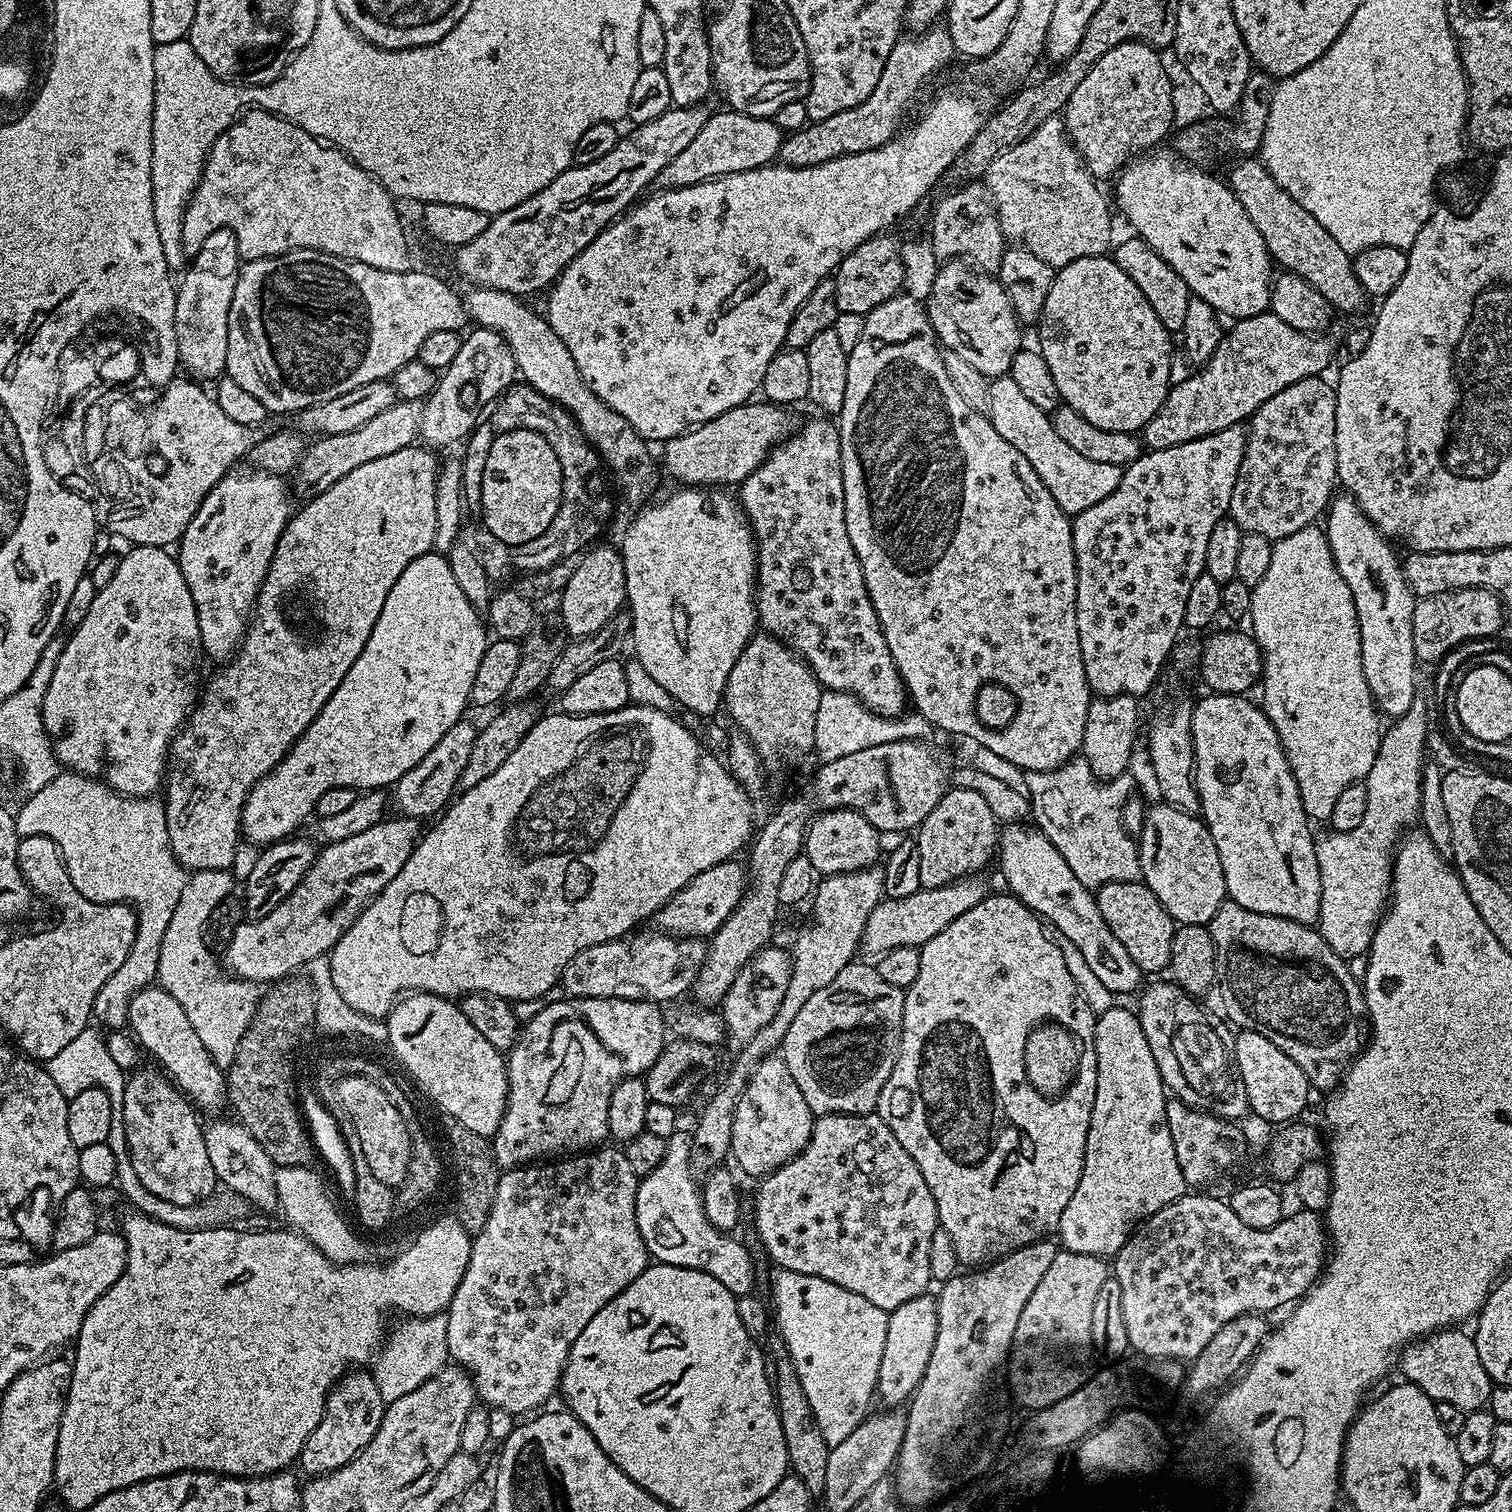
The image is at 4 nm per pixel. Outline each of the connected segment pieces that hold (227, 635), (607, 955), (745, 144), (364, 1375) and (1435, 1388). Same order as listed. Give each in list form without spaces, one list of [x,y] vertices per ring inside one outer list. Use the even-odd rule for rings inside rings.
[[[237,467],[209,490],[206,498],[198,506],[194,518],[190,518],[186,530],[180,535],[180,569],[186,578],[186,586],[190,586],[190,598],[194,598],[200,647],[207,659],[209,656],[212,660],[220,660],[219,662],[227,661],[239,649],[240,641],[248,631],[248,621],[256,606],[256,595],[260,593],[260,587],[274,558],[278,538],[292,519],[294,505],[286,481],[284,476],[275,476],[261,468]]]
[[[652,930],[649,936],[636,935],[607,940],[574,954],[560,976],[565,993],[572,998],[679,1001],[683,997],[680,995],[691,989],[698,974],[704,960],[705,945],[696,938],[681,938],[659,930]]]
[[[731,110],[723,111],[713,111],[706,126],[702,126],[702,130],[698,130],[697,136],[690,141],[690,146],[686,146],[686,150],[681,150],[678,158],[674,158],[674,162],[658,170],[654,181],[657,189],[694,186],[698,182],[706,182],[719,176],[763,168],[771,165],[779,157],[780,143],[784,141],[785,133],[776,125],[775,119],[747,116]]]
[[[345,1371],[328,1392],[322,1422],[318,1422],[318,1426],[314,1426],[314,1434],[306,1438],[300,1451],[298,1468],[309,1472],[307,1474],[309,1477],[315,1478],[346,1466],[346,1462],[353,1460],[368,1445],[370,1438],[378,1434],[378,1426],[384,1417],[385,1407],[371,1371]]]
[[[1460,1326],[1441,1328],[1413,1340],[1401,1352],[1398,1368],[1404,1371],[1407,1383],[1420,1385],[1437,1404],[1456,1405],[1467,1414],[1481,1411],[1487,1405],[1494,1385],[1490,1374],[1486,1374],[1486,1366],[1482,1366],[1482,1358],[1478,1358],[1475,1339],[1464,1330]]]

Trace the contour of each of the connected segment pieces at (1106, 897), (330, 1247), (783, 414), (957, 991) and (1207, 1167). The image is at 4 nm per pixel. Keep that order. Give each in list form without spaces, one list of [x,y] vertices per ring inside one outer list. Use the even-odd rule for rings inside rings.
[[[1122,881],[1120,884],[1106,884],[1095,889],[1098,910],[1106,918],[1114,938],[1126,946],[1130,958],[1140,967],[1141,973],[1160,972],[1172,963],[1172,939],[1177,925],[1170,913],[1154,898],[1154,894],[1142,882]]]
[[[279,1167],[275,1174],[276,1200],[289,1224],[306,1237],[333,1264],[363,1263],[367,1259],[367,1243],[350,1228],[340,1214],[325,1180],[311,1167]]]
[[[767,402],[756,403],[739,404],[734,410],[718,414],[718,418],[710,422],[691,428],[689,432],[683,432],[681,436],[676,436],[672,440],[663,441],[664,468],[677,480],[675,482],[677,485],[728,486],[724,484],[732,484],[732,486],[739,486],[780,441],[792,435],[794,424],[792,425],[792,416],[788,413],[791,411],[787,407]]]
[[[1003,895],[985,896],[982,902],[978,902],[978,906],[974,906],[974,910],[966,910],[962,918],[954,918],[954,922],[950,922],[950,926],[946,926],[942,934],[934,934],[934,938],[930,938],[930,942],[920,948],[918,978],[914,978],[914,982],[904,993],[904,1017],[898,1058],[876,1103],[876,1112],[884,1119],[886,1126],[890,1126],[894,1138],[902,1142],[902,1150],[906,1150],[906,1154],[914,1158],[918,1170],[922,1170],[922,1178],[926,1178],[926,1186],[930,1186],[930,1194],[934,1194],[939,1227],[944,1228],[946,1234],[950,1234],[954,1242],[954,1254],[958,1254],[960,1264],[964,1266],[983,1266],[993,1260],[1001,1260],[1014,1250],[1024,1248],[1035,1240],[1045,1239],[1059,1229],[1062,1210],[1066,1210],[1074,1190],[1078,1190],[1078,1178],[1082,1178],[1082,1162],[1086,1158],[1086,1134],[1090,1130],[1090,1114],[1094,1110],[1094,1094],[1098,1090],[1098,1066],[1094,1050],[1094,1026],[1098,1013],[1081,994],[1078,982],[1074,980],[1074,974],[1070,974],[1070,966],[1066,966],[1066,958],[1062,958],[1062,950],[1056,945],[1055,939],[1044,933],[1045,925],[1041,917],[1031,912],[1015,896]],[[1056,1016],[1069,1016],[1076,1020],[1074,1035],[1082,1047],[1079,1049],[1075,1079],[1060,1095],[1049,1098],[1028,1081],[1024,1055],[1032,1029],[1038,1022],[1060,1018]]]
[[[1175,1098],[1166,1106],[1166,1122],[1174,1138],[1174,1154],[1178,1154],[1178,1166],[1184,1175],[1185,1185],[1212,1184],[1219,1176],[1236,1168],[1248,1152],[1244,1132],[1236,1122],[1221,1120],[1211,1111],[1191,1108]]]

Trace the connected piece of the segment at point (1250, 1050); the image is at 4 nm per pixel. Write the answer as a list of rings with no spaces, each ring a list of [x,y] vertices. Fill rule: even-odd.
[[[1240,1030],[1235,1033],[1232,1040],[1234,1046],[1234,1058],[1240,1071],[1242,1082],[1246,1086],[1246,1098],[1251,1115],[1261,1116],[1276,1126],[1284,1126],[1289,1122],[1301,1119],[1304,1107],[1308,1104],[1308,1092],[1310,1085],[1306,1074],[1302,1074],[1302,1066],[1290,1058],[1270,1038],[1266,1038],[1260,1032]]]

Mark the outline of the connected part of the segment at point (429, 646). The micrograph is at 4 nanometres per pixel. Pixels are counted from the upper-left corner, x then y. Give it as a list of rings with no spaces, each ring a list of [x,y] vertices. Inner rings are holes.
[[[431,551],[427,552],[425,556],[414,558],[414,562],[410,562],[410,566],[406,566],[406,570],[402,570],[402,578],[398,578],[398,582],[394,582],[394,590],[390,590],[390,598],[386,598],[386,606],[382,606],[382,614],[378,614],[378,622],[374,622],[374,630],[370,634],[362,654],[358,654],[354,666],[350,666],[350,670],[346,670],[346,678],[342,678],[338,690],[334,690],[334,694],[328,699],[326,706],[322,706],[322,710],[312,719],[308,729],[292,744],[290,751],[248,792],[244,812],[240,815],[243,839],[249,840],[252,844],[260,844],[259,846],[267,846],[278,840],[289,839],[295,833],[292,831],[308,815],[311,817],[315,813],[318,798],[322,798],[322,794],[326,794],[326,790],[334,790],[334,786],[346,786],[357,790],[384,790],[399,782],[402,774],[406,774],[406,770],[414,770],[414,766],[418,766],[418,762],[422,762],[422,758],[426,758],[426,754],[430,754],[430,750],[434,750],[434,745],[440,741],[442,734],[446,734],[446,730],[450,730],[450,726],[454,726],[459,720],[465,719],[464,711],[470,708],[472,687],[478,674],[478,664],[482,662],[482,654],[488,649],[490,643],[490,636],[484,633],[485,621],[482,616],[482,621],[480,621],[480,616],[481,613],[478,609],[470,606],[466,594],[462,594],[458,582],[454,582],[454,574],[443,555]]]

